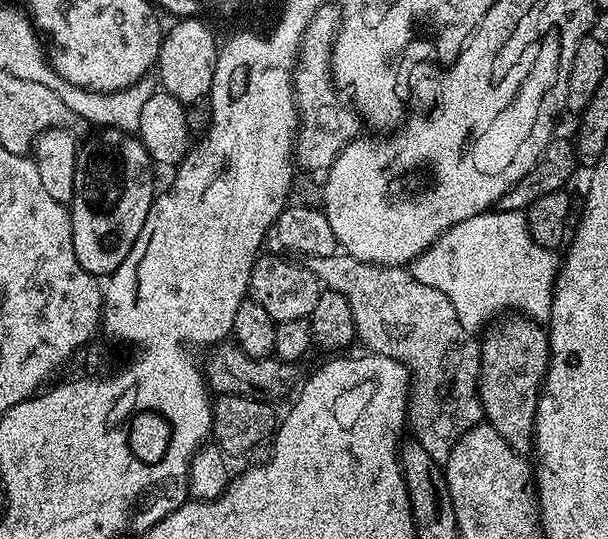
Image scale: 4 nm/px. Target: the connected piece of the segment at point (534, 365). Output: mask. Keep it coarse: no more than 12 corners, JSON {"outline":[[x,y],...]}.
{"outline":[[496,320],[479,355],[479,401],[515,453],[530,454],[551,361],[548,334]]}

